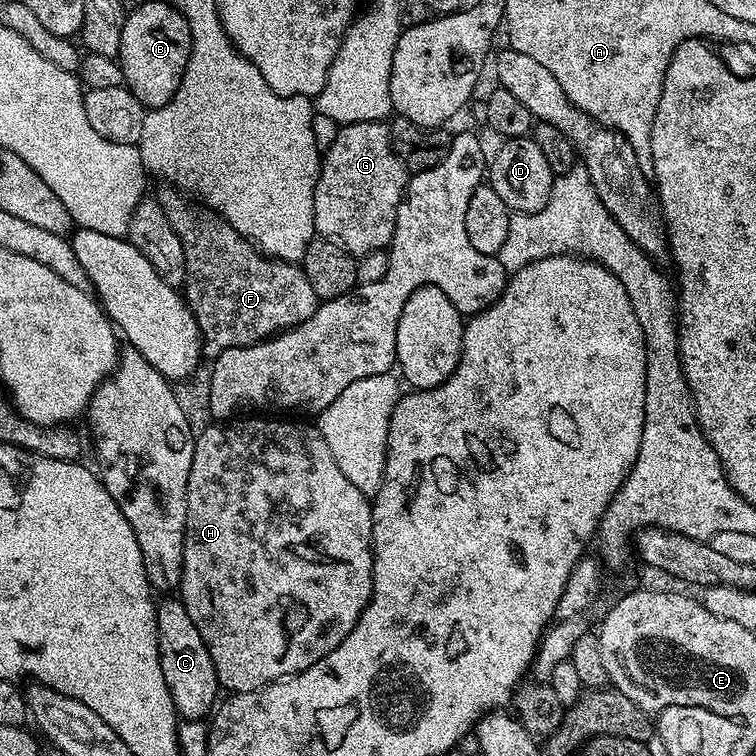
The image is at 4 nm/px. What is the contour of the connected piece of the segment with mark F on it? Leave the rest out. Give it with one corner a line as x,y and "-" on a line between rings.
175,194
166,203
166,211
169,222
174,226
174,230
178,234
178,238
184,247
184,257
186,258
186,274
184,275
184,283
182,285
182,295
188,301
188,309
196,315
198,322
198,330
202,341
202,352
205,357
215,358
220,356
226,350
231,348
241,348
247,344
257,344
260,340
266,340
269,336
276,335
277,332
285,332
287,328
298,326
302,322
306,322
306,318
310,318
310,314
314,314
318,297
314,294
314,286
310,286
310,282
306,278
303,267
299,263
289,262
287,260
274,260
264,255
252,241
245,238
242,234
238,234
238,230
234,226
230,226
222,219
217,218
212,214
204,214
201,220
195,220
188,213
188,208
184,205
185,197
180,194

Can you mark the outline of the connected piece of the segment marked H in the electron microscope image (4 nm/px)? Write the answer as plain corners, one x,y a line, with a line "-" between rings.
252,414
249,416
252,416
249,420
233,418
223,422
209,423
209,428
201,436
199,433
195,437
194,462
190,466
190,478
188,479
188,505
186,506
182,574
180,575
180,586
178,589
178,599
186,606
186,614
190,614
194,626
198,626
198,634
202,634
202,642
206,646
206,650
210,650
210,658
214,662
214,670
216,671
216,677
220,680
221,689
227,690
232,694
249,692
255,688
273,684
275,680
282,680
286,676
297,676
302,670
314,666
314,662
318,662
318,658
330,654
330,650
334,650
334,646
338,646
342,642
342,638
346,638
346,634
350,634
350,630
354,630
362,610
366,607
368,601
372,599
372,504
369,497
365,496
362,490
358,490
358,486
354,486
354,482
350,482
350,478
346,478
346,474
342,474
342,470
338,470
338,462
334,462
334,454
330,454
330,446
326,446
326,438
322,438
320,429
315,423
295,424
294,421
288,420
292,418
259,420
256,417
259,415

